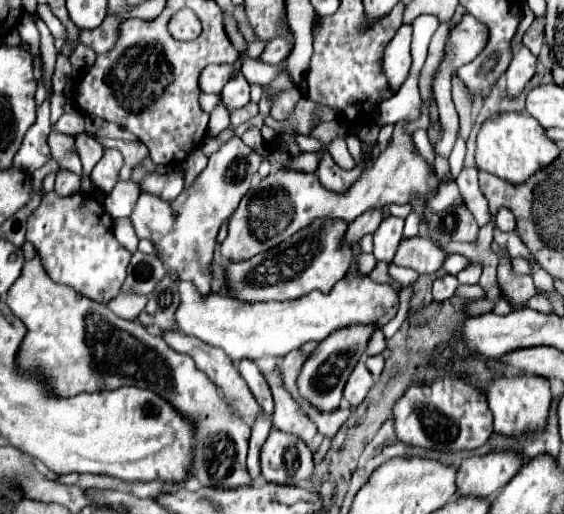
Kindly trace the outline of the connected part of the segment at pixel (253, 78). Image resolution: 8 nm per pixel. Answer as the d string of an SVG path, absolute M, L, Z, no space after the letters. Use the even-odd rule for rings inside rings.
M246 58L244 60L244 66L242 66L242 76L246 78L246 82L252 86L252 84L258 84L258 86L268 86L276 72L282 70L282 64L276 64L276 66L270 66L270 64L264 64L256 58Z

